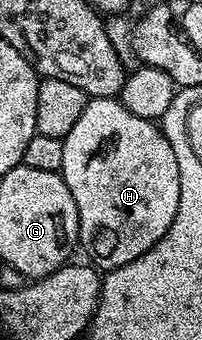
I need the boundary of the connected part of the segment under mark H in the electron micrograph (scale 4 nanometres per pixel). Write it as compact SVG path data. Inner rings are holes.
M119 97L89 98L86 108L82 108L82 116L78 116L74 128L70 128L70 132L64 138L60 173L64 175L66 188L70 188L70 196L74 196L74 204L78 208L79 249L82 254L84 250L86 256L84 258L100 272L113 270L122 264L130 264L130 260L138 260L138 256L142 256L150 248L154 248L154 244L158 244L158 240L162 240L166 236L166 232L178 212L178 163L174 152L170 149L170 143L167 142L166 136L156 122L147 122L142 120L142 116L134 116L134 112L126 112Z

